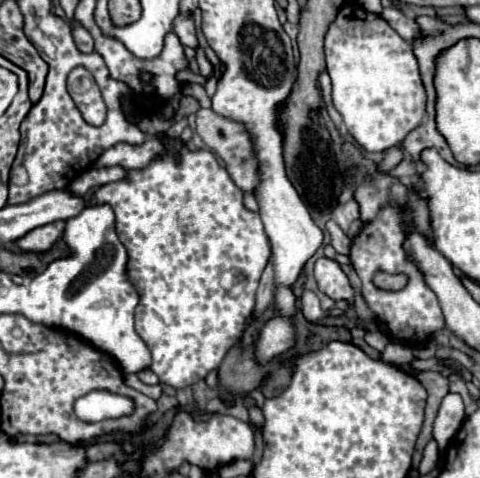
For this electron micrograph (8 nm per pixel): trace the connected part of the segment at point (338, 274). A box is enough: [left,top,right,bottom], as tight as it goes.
[315,257,353,307]

